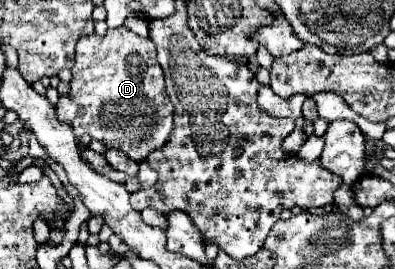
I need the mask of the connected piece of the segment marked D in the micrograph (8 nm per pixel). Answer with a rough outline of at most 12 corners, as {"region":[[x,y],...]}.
{"region":[[78,40],[54,108],[80,138],[144,160],[174,106],[154,42]]}

